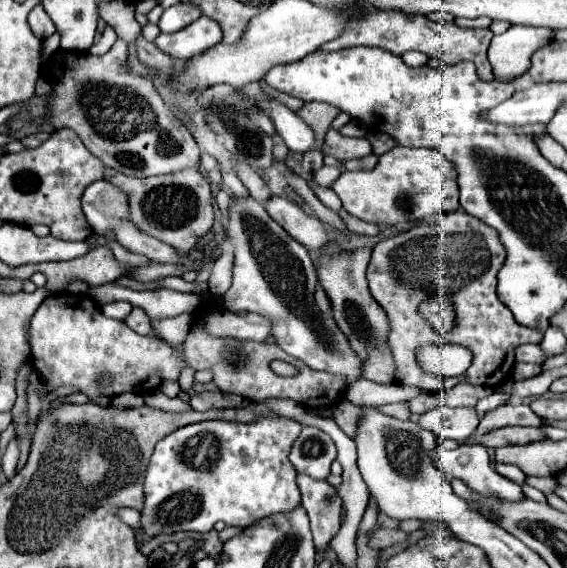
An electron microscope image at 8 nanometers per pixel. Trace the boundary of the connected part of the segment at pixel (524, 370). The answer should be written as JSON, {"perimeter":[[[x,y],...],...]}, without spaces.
{"perimeter":[[[515,362],[512,369],[511,378],[513,377],[515,381],[520,381],[539,375],[542,371],[543,365]]]}

